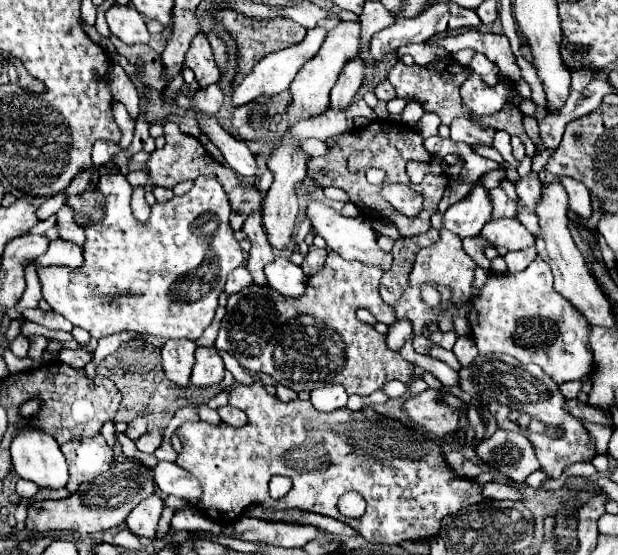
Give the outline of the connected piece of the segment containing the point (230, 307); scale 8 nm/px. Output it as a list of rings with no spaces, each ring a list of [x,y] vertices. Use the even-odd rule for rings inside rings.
[[[333,250],[327,254],[325,264],[321,272],[309,278],[307,292],[301,298],[285,298],[273,288],[263,288],[263,286],[247,286],[237,294],[231,294],[227,300],[227,314],[221,320],[221,328],[215,340],[215,346],[229,352],[239,360],[239,364],[255,374],[255,372],[265,372],[269,374],[277,384],[287,386],[295,392],[301,390],[315,390],[319,386],[327,384],[341,384],[347,394],[357,394],[357,396],[369,396],[385,386],[385,382],[391,380],[401,380],[401,382],[411,382],[413,380],[413,364],[401,358],[399,352],[391,350],[385,344],[387,334],[379,334],[373,326],[363,324],[357,316],[357,308],[368,309],[377,322],[391,325],[397,321],[393,308],[384,303],[379,294],[379,280],[381,280],[381,270],[373,266],[365,266],[359,262],[347,262]]]

